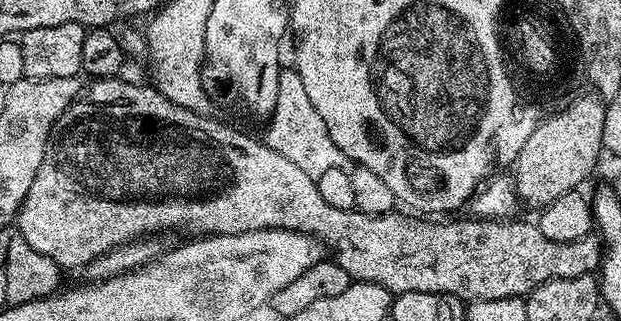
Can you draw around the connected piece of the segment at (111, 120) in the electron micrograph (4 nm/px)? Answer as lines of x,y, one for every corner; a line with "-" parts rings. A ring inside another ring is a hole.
121,77
116,78
99,78
91,81
85,87
84,93
77,98
72,105
70,105
60,117
54,121
54,127
50,133
50,142
46,146
46,155
40,164
40,172
36,172
36,180
32,180
32,188
28,190
28,196
24,196
24,204
20,208
18,217
16,219
16,228
24,236
24,240
28,240
28,244
32,244
32,248
36,248
36,252
44,252
44,256
52,256
52,260
56,260
56,264
63,268
69,266
78,266
84,268
92,260
96,260
100,256
104,256
109,250
117,246
123,246
129,242
134,242
138,238
145,238
147,236
158,236
163,232
161,230
187,230
187,235
190,236
209,236
212,234
239,234
240,232
248,232
249,230
295,230
301,234
308,234
312,238
317,238
322,243
327,251
332,253
333,261
340,264
340,268
344,268
344,272
348,272
348,276
355,282
371,282
372,284
380,284
384,288
388,288
391,295
397,296
404,292
444,292
445,294
455,294
456,297
463,300
473,300
474,302
487,302
488,300
500,300
501,298
522,298
523,296
533,292
540,284
548,284
552,280
572,280
572,276
584,276
585,274
594,274
595,271
601,267
602,264
602,243
597,237
591,236
588,238
581,238
580,240
572,240
571,242
561,242
560,240
548,240
548,236
544,236
544,232
540,232
540,228
533,221
518,222
519,220
495,220
493,218
475,218
473,216
466,216
463,222
446,222
450,220
442,220
439,226
436,226
435,221
422,220
426,222
417,222
414,218
405,218
399,212
391,212
388,214
365,214
359,210
341,210
340,208
332,208
332,204
327,204
324,201
324,196
320,196
318,191
318,183
312,176
308,176
308,172
303,172
296,164
292,164
292,160
287,160
285,156
280,156
280,152
276,152
270,146
266,145
265,141
254,138
249,138
242,130
237,130
234,126
229,126
226,122
217,122
214,118
205,118
205,113
197,110
189,110
180,104
172,104
172,100
168,100
157,90
153,85
137,86
134,82
122,82

